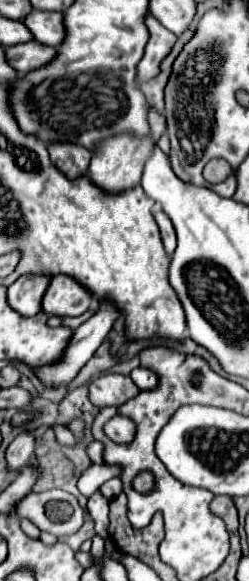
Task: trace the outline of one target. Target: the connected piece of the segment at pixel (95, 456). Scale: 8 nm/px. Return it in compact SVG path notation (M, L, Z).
M93 440L91 444L87 444L85 452L87 452L87 456L89 456L89 460L91 460L93 464L103 464L103 458L101 458L101 452L103 452L103 444L101 444L101 442Z

